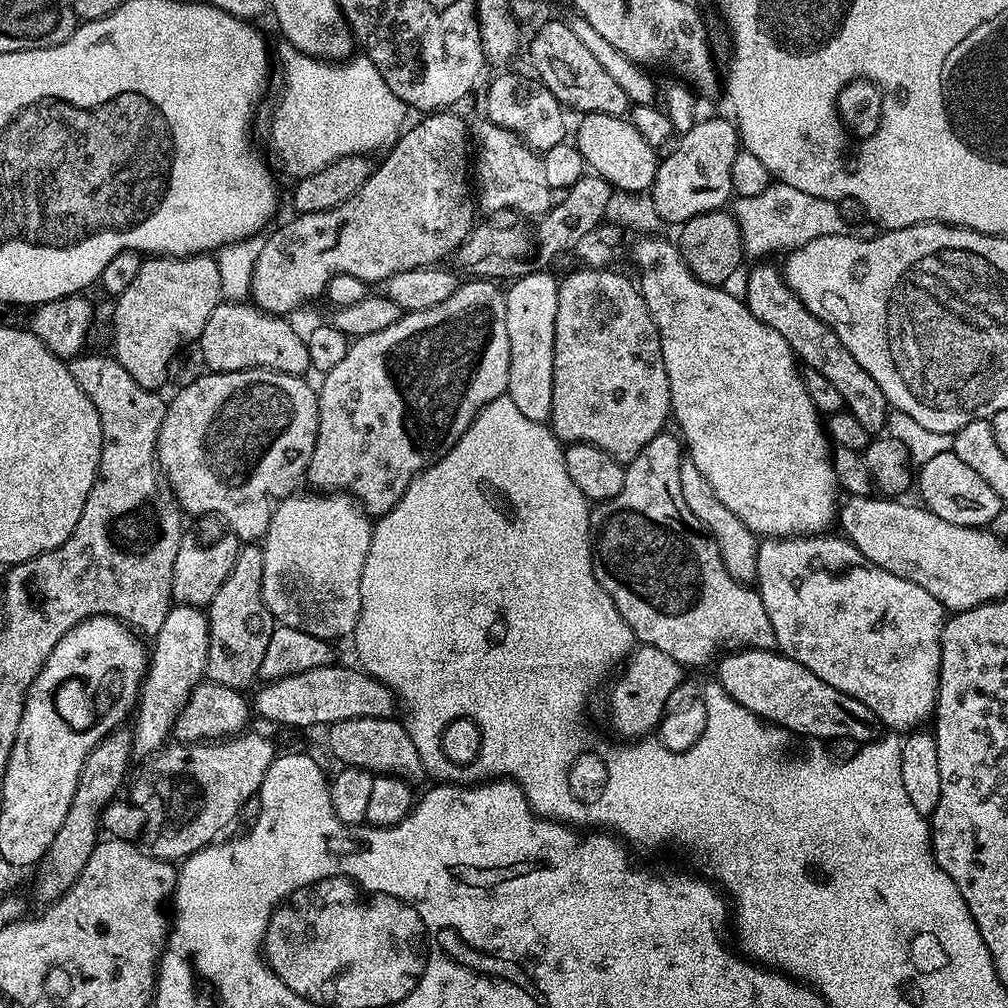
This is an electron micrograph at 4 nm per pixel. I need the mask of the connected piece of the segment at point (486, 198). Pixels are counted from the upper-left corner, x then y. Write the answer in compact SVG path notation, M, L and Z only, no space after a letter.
M487 120L472 128L474 141L474 192L479 209L486 214L500 214L502 210L516 210L524 216L540 215L552 206L554 194L546 186L545 171L540 156L524 144L512 131Z

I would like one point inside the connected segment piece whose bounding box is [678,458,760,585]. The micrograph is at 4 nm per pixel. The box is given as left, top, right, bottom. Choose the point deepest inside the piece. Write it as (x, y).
(739, 547)

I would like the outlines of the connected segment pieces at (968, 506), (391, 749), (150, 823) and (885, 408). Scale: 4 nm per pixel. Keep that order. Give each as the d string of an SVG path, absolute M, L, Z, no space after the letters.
M951 451L934 454L930 462L919 465L918 486L919 482L919 499L923 507L938 514L938 518L943 518L945 522L954 522L954 526L984 528L1006 507L1005 501L998 494L994 494L994 489L970 466L966 466L966 462L958 458L958 454Z
M350 718L342 722L327 725L328 748L336 760L344 760L345 765L354 768L365 768L373 774L397 776L409 782L416 782L419 776L425 775L418 746L410 738L407 727L396 718Z
M245 730L235 736L229 736L222 740L213 740L211 742L201 742L198 744L172 742L161 748L155 756L147 757L147 759L141 763L144 765L141 766L140 773L138 773L137 776L135 773L130 780L130 788L132 784L132 796L130 796L130 800L138 810L142 810L142 814L144 815L144 830L142 836L143 839L148 839L149 846L147 845L147 847L150 849L151 855L155 856L156 859L180 862L187 857L193 856L195 852L201 852L201 850L207 848L209 844L213 843L213 841L219 837L216 835L243 810L244 803L246 803L251 796L253 799L253 797L259 793L262 782L266 778L266 770L270 770L270 766L275 762L278 749L276 749L266 737L259 736L258 733L252 731L253 730Z
M766 262L757 263L760 265L748 272L746 294L742 299L748 305L750 314L754 314L758 322L766 322L770 330L778 330L778 334L782 334L782 338L790 342L792 352L805 369L813 368L818 370L818 374L823 374L837 388L838 394L842 394L845 409L852 412L854 418L869 433L883 433L890 405L886 394L882 394L882 386L878 386L878 382L874 382L874 378L870 378L870 374L866 374L866 370L858 366L858 362L854 362L854 354L846 350L842 338L838 338L838 334L834 334L834 330L830 330L826 322L814 318L814 314L810 314L810 310L802 306L794 290L790 290L790 286L784 281L783 271L777 265L775 268L772 264L762 263Z

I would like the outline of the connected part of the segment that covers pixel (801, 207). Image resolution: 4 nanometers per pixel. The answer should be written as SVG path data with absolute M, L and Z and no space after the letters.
M779 182L772 183L761 194L754 194L753 197L737 197L732 213L742 234L745 253L749 257L760 256L756 258L765 257L762 255L776 250L789 252L814 238L846 236L852 228L842 218L840 207L835 201L803 193L794 186Z

